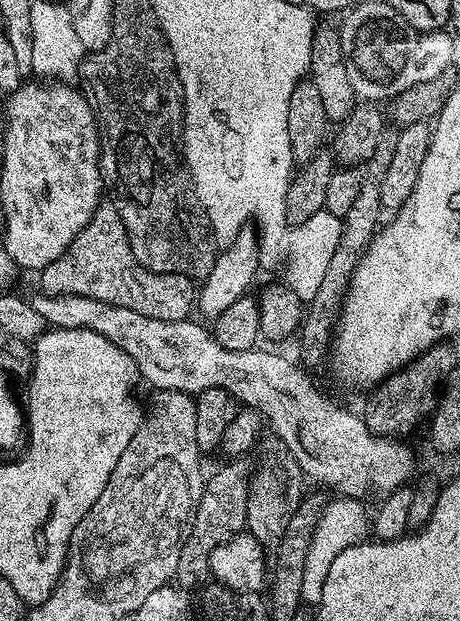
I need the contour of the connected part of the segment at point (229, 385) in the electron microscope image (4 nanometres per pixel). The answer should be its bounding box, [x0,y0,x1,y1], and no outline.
[30,293,416,501]

